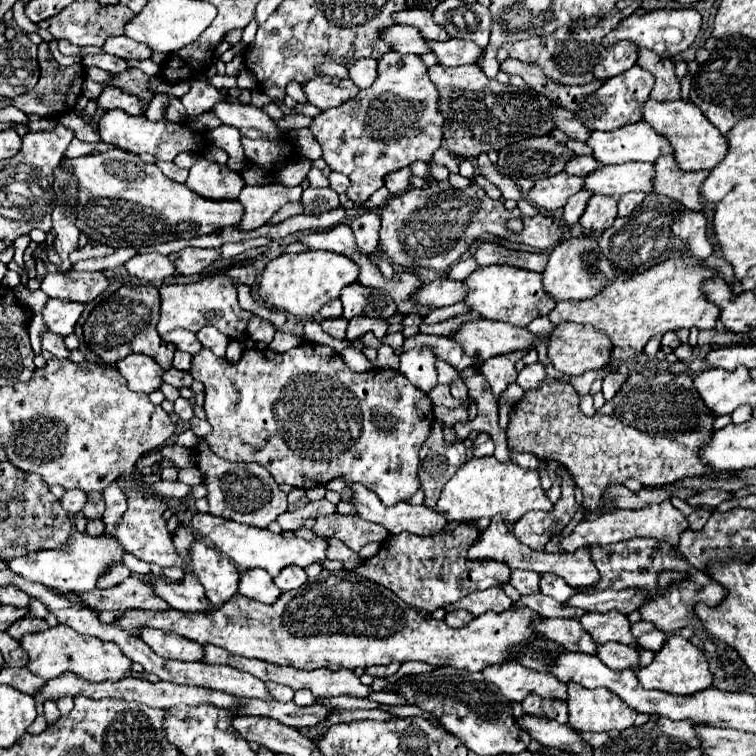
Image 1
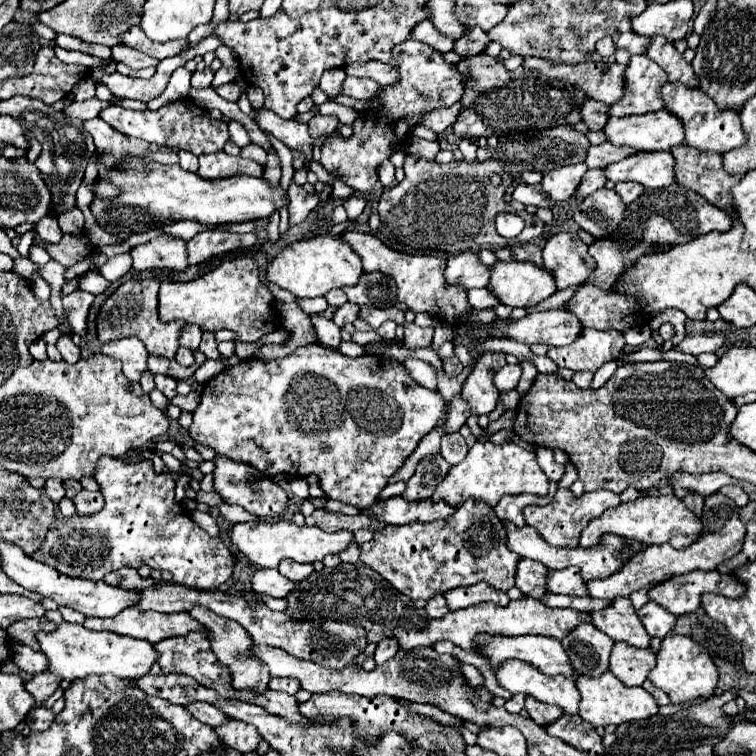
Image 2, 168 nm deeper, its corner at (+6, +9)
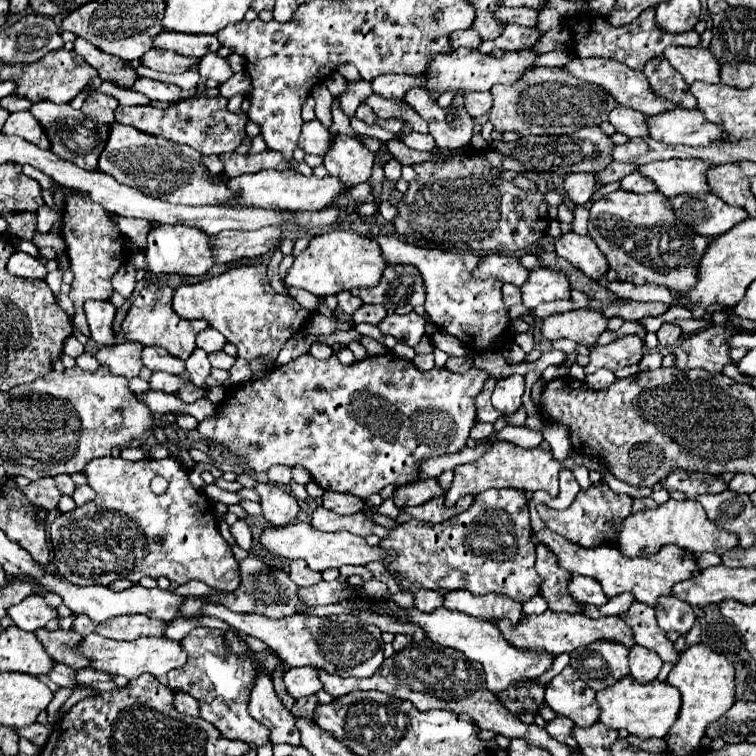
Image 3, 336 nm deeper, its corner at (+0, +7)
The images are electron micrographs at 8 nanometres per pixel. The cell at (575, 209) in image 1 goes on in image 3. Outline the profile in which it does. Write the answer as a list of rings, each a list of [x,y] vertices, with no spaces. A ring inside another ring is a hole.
[[[609,163],[603,171],[597,173],[597,183],[599,185],[607,185],[607,183],[615,183],[615,181],[621,181],[625,175],[633,173],[637,165],[623,165],[623,163]]]

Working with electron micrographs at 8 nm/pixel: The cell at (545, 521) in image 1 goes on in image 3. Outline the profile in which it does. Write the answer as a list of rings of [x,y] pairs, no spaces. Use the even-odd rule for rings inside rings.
[[[597,483],[597,485],[591,485],[587,491],[579,491],[575,501],[567,509],[557,511],[547,505],[537,505],[537,513],[551,531],[569,539],[571,543],[577,543],[583,547],[611,545],[611,517],[627,517],[631,513],[631,501],[633,501],[631,497],[611,491],[607,483],[603,485]]]

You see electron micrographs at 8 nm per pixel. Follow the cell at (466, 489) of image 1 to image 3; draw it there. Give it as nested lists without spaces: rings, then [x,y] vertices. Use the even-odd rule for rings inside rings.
[[[497,441],[477,463],[471,465],[459,465],[455,469],[455,479],[445,493],[445,505],[453,507],[455,501],[463,495],[479,495],[487,489],[519,489],[519,491],[547,491],[551,497],[557,497],[559,493],[559,483],[557,475],[559,469],[567,468],[574,470],[583,464],[581,456],[572,456],[563,461],[557,461],[551,451],[543,451],[541,447],[533,449],[523,449],[515,443],[509,441]]]

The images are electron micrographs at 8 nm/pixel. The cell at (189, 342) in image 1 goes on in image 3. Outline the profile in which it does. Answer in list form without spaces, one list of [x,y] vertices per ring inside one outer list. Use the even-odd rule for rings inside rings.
[[[207,327],[207,329],[203,329],[197,335],[197,347],[207,351],[207,353],[223,349],[223,343],[225,343],[225,337],[217,329],[213,329],[213,327]]]

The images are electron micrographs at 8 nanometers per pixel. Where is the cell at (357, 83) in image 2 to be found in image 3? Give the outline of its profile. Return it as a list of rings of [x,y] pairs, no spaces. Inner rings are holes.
[[[379,75],[371,81],[373,93],[385,99],[403,99],[403,93],[411,89],[411,85],[423,85],[423,75],[419,77],[405,77],[405,75]]]

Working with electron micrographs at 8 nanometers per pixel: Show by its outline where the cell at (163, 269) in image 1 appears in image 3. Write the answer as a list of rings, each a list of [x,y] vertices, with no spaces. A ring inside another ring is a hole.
[[[159,225],[147,235],[145,249],[147,265],[151,273],[179,273],[179,275],[203,275],[213,267],[211,251],[207,249],[207,235],[187,229],[183,225]]]

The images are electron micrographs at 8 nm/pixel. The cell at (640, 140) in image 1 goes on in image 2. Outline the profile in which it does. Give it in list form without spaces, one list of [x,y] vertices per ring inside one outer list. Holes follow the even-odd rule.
[[[655,111],[655,113],[645,113],[645,115],[629,115],[629,117],[611,117],[609,123],[603,129],[607,133],[609,143],[613,145],[629,145],[639,151],[669,151],[671,147],[683,145],[685,143],[685,127],[681,119],[677,119],[671,111]]]

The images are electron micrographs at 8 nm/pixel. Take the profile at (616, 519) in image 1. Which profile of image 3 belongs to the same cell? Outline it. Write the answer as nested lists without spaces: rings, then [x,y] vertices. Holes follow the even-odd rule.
[[[669,499],[667,503],[655,507],[655,509],[643,509],[637,513],[631,513],[629,517],[625,517],[621,521],[621,529],[615,535],[615,547],[623,553],[623,555],[637,555],[639,551],[647,551],[647,553],[655,553],[659,551],[661,545],[679,545],[681,549],[687,549],[691,553],[717,553],[723,555],[725,551],[733,549],[737,545],[737,537],[729,531],[723,531],[719,527],[715,527],[713,521],[707,519],[707,513],[703,509],[703,505],[699,501],[675,501]]]

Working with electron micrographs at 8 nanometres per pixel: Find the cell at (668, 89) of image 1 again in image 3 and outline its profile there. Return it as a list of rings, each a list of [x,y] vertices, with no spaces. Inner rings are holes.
[[[667,47],[663,57],[683,75],[689,85],[693,81],[719,83],[719,63],[711,57],[709,49]]]

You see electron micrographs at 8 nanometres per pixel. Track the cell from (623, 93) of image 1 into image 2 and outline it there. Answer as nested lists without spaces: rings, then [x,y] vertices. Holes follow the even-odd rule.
[[[633,55],[625,75],[625,95],[611,105],[611,117],[643,115],[663,109],[659,89],[667,83],[667,75],[647,55]]]

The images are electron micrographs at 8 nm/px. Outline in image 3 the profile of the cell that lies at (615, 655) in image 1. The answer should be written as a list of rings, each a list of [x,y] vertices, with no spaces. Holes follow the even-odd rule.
[[[633,645],[629,649],[629,669],[631,669],[631,677],[639,683],[651,683],[655,681],[655,677],[661,671],[663,661],[659,659],[659,655],[655,655],[655,651],[649,651],[641,645]]]

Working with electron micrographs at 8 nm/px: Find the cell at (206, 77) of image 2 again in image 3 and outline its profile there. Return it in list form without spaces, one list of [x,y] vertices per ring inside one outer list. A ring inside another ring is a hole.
[[[211,53],[211,55],[203,57],[201,63],[199,63],[199,67],[201,67],[201,69],[199,69],[201,79],[205,79],[205,81],[213,79],[213,81],[217,81],[219,85],[223,85],[223,83],[233,75],[231,67],[227,65],[227,59],[219,57],[217,53]]]

